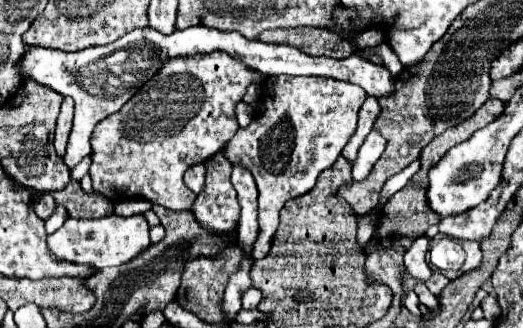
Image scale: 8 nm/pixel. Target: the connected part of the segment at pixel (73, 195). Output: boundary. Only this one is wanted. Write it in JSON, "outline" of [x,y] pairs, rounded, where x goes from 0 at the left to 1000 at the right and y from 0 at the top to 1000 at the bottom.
{"outline":[[[134,552],[126,576],[96,588],[107,625],[119,625],[141,668],[195,668],[216,652],[218,616],[191,588],[164,588],[153,552]]]}

